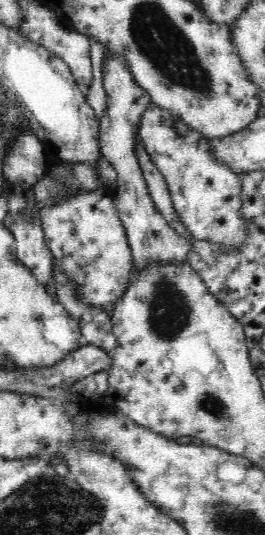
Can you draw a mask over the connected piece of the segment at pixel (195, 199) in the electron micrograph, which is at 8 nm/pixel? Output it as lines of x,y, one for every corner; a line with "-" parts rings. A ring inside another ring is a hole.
151,102
142,113
139,124
139,137
145,146
146,153
152,163
159,169
160,174
166,179
173,207
176,209
180,222
189,230
193,240
207,240
221,248
238,250
246,244
246,225
242,219
242,177
232,171
227,164
221,164
219,158
212,153
212,143
203,133
194,130
180,117
172,115
171,111
162,109

